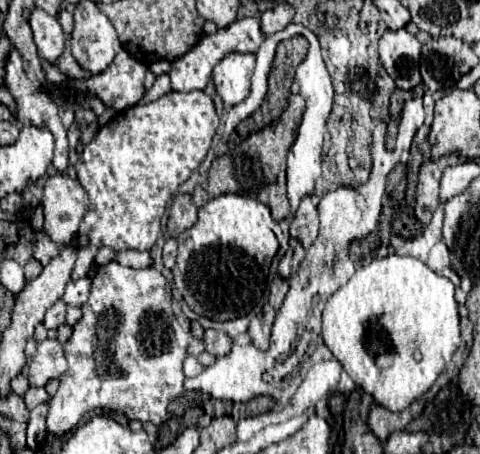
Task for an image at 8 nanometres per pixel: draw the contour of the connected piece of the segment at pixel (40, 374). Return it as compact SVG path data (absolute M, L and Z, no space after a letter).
M44 339L30 361L28 381L34 387L44 387L50 379L58 379L66 371L66 357L58 339Z

